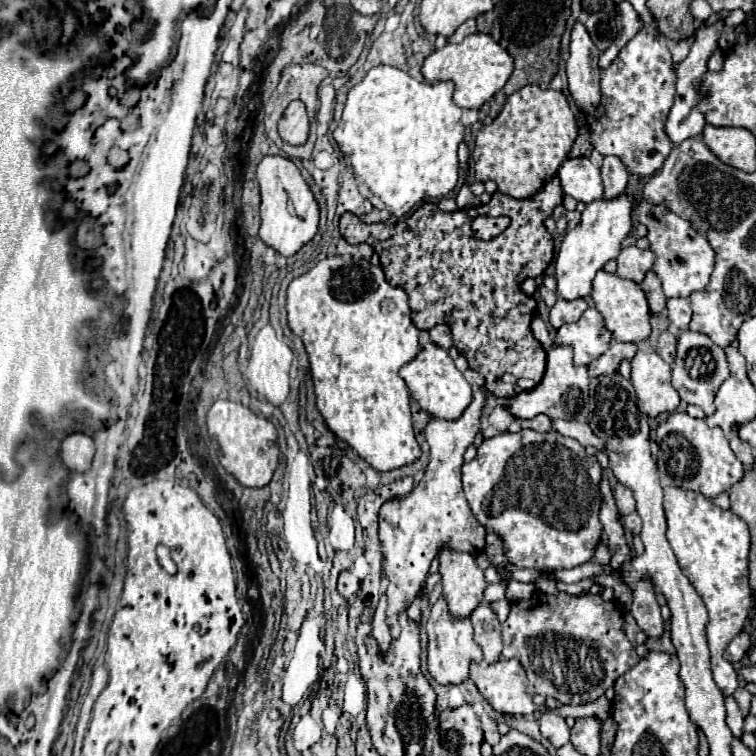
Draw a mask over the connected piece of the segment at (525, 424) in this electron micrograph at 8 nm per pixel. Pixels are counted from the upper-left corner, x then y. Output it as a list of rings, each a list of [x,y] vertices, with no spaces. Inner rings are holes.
[[[544,414],[532,418],[532,420],[522,420],[522,428],[532,428],[536,432],[550,432],[552,430],[552,420]]]

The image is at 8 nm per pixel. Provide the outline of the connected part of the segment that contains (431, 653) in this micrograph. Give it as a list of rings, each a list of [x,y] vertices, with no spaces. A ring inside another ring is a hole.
[[[438,598],[438,602],[432,608],[430,620],[428,620],[428,670],[440,684],[460,684],[468,678],[468,666],[470,662],[482,660],[482,650],[472,638],[472,622],[470,618],[456,618],[450,614],[448,604],[444,598]]]

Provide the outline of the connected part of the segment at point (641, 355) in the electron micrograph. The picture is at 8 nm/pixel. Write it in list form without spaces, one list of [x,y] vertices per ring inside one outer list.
[[[636,352],[632,358],[632,386],[642,412],[648,416],[674,412],[680,404],[680,396],[670,384],[670,366],[656,352]]]

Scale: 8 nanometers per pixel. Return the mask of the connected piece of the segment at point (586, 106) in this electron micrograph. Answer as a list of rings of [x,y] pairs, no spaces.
[[[576,22],[572,28],[566,72],[570,94],[574,96],[578,108],[582,108],[586,114],[592,114],[600,102],[598,48],[590,40],[582,22]]]

